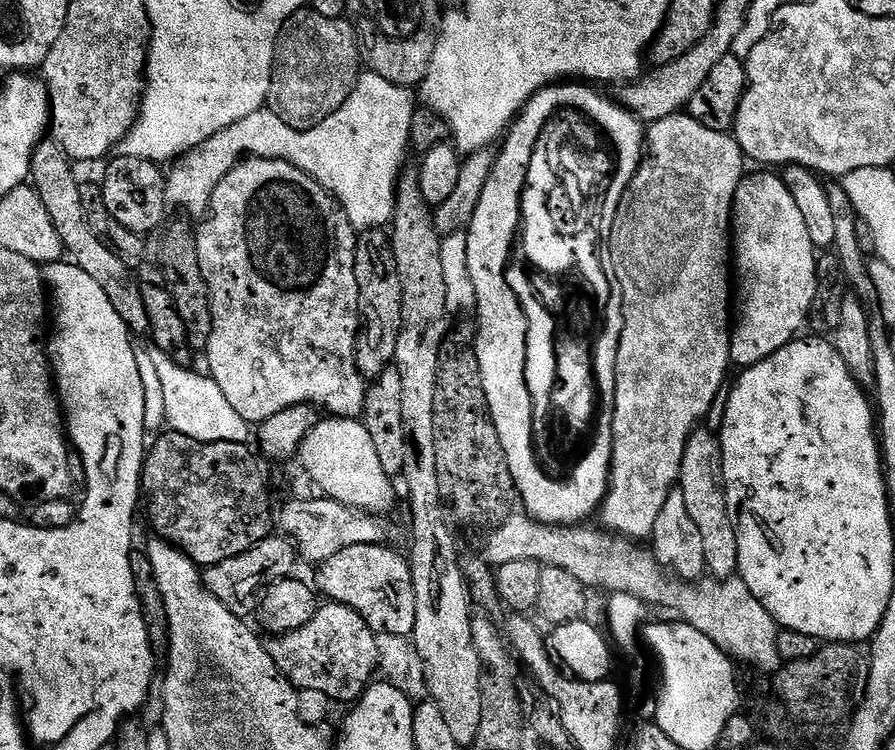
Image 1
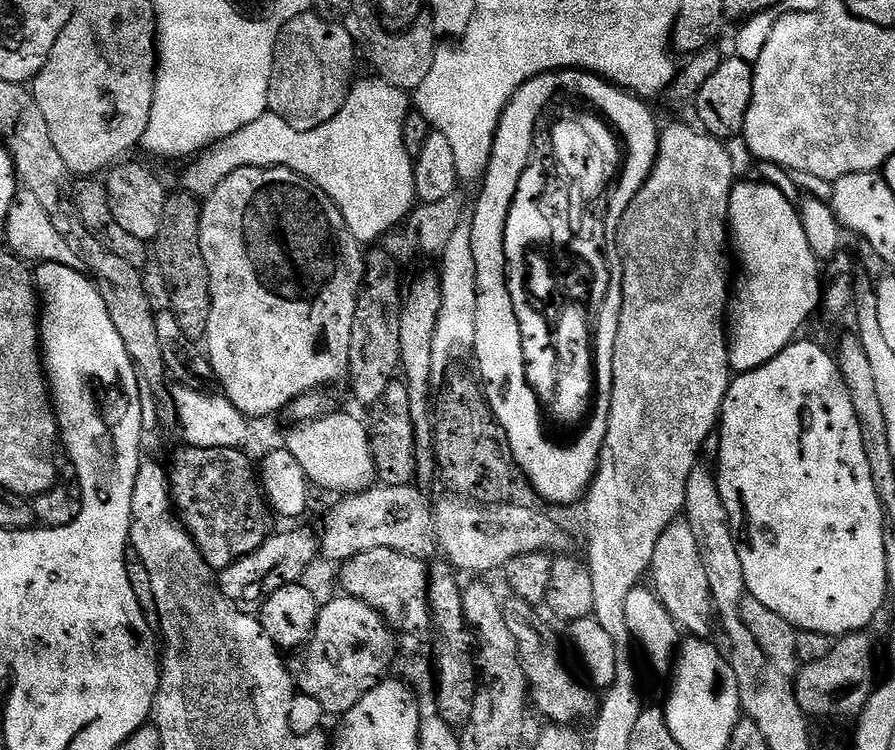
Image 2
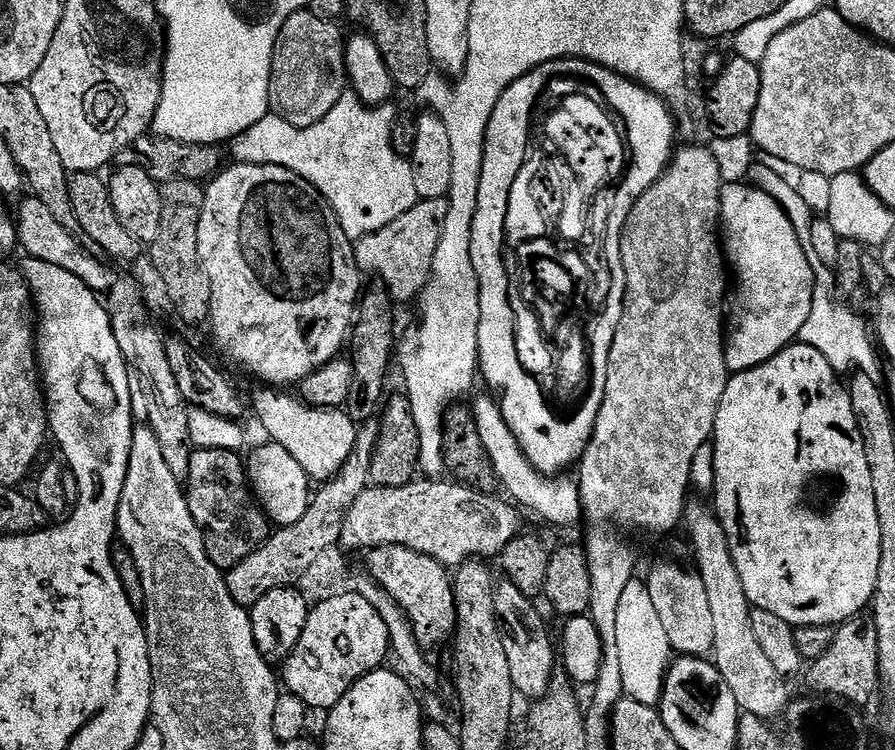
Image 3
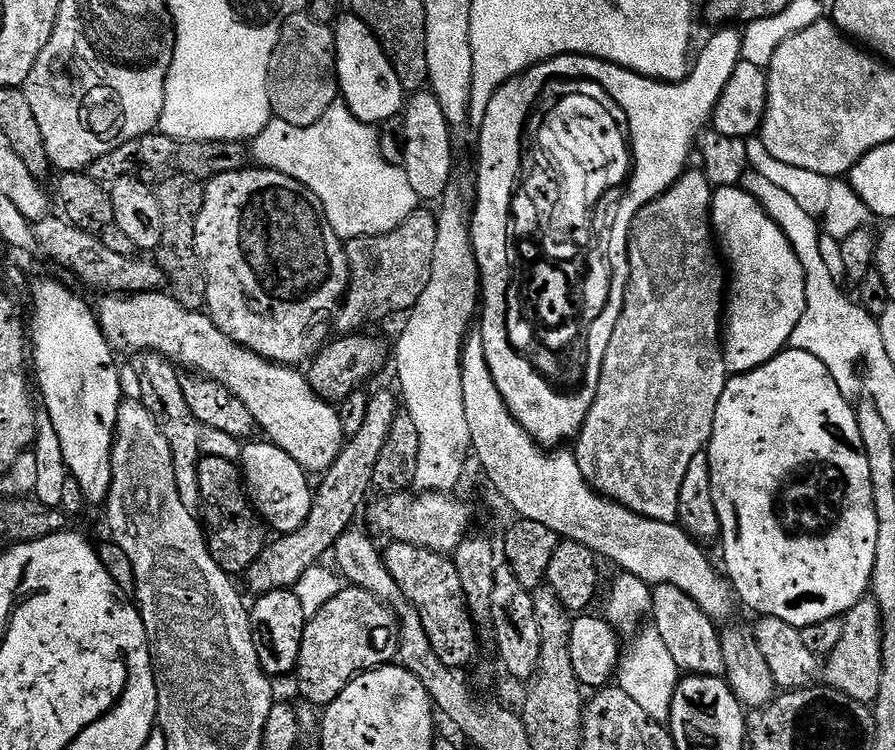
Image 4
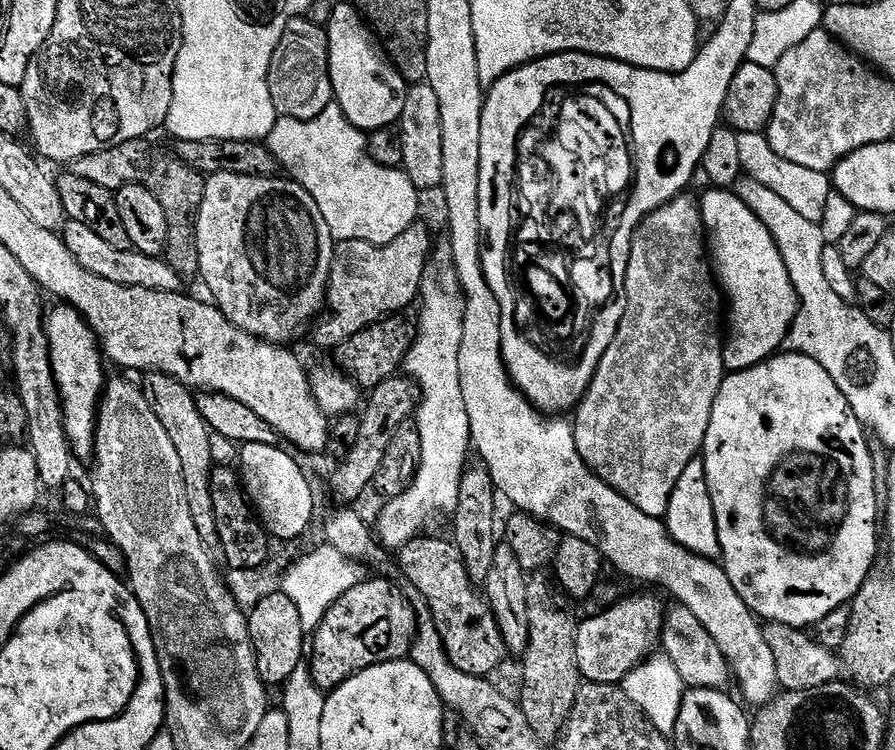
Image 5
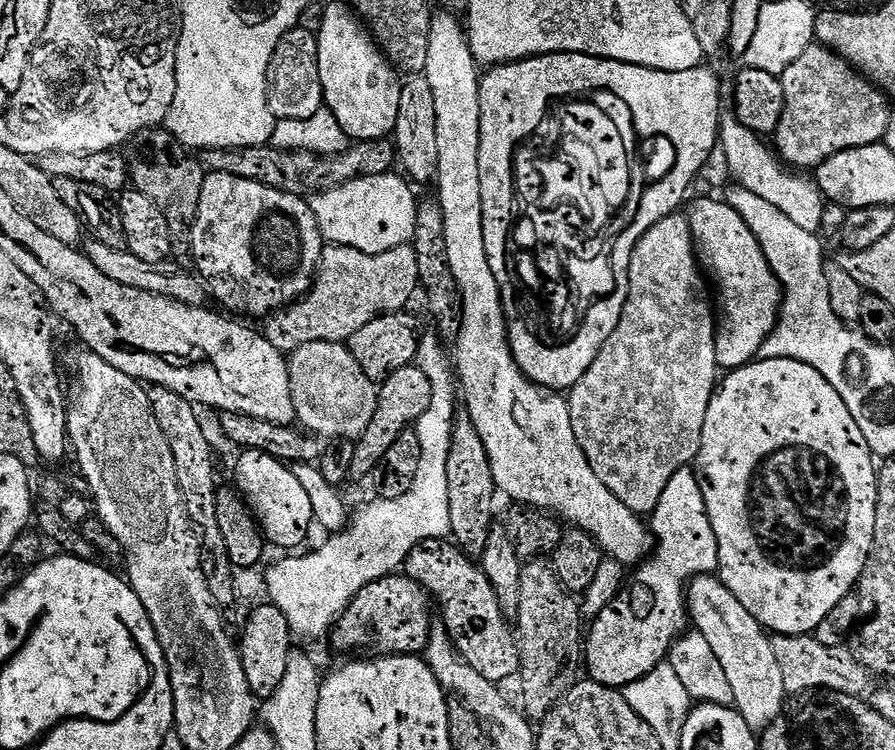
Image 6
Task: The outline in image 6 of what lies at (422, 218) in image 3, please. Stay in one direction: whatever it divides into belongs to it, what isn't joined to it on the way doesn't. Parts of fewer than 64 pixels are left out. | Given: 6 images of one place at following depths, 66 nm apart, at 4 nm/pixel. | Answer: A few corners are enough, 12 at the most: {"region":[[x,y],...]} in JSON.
{"region":[[328,244],[306,295],[263,321],[285,354],[403,312],[418,254]]}

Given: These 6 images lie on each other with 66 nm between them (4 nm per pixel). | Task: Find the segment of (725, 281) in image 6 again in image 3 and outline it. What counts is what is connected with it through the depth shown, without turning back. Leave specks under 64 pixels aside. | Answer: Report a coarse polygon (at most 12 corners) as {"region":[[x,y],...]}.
{"region":[[721,187],[729,373],[799,337],[816,271],[786,210]]}

